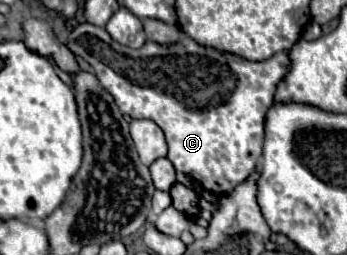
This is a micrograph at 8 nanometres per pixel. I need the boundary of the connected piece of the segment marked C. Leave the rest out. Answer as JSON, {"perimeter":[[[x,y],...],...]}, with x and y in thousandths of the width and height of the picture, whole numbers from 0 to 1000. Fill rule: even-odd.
{"perimeter":[[[233,90],[193,137],[193,153],[193,184],[274,271],[280,310],[326,373],[354,451],[372,451],[378,467],[435,467],[470,506],[487,569],[481,624],[510,671],[568,710],[591,749],[620,773],[660,765],[660,749],[718,702],[741,663],[758,576],[758,459],[787,404],[798,325],[833,271],[827,208],[793,208],[758,239],[718,239],[671,208],[585,184],[545,145],[527,145],[499,176],[424,161],[412,184],[378,192],[326,161],[297,106],[262,90]]]}

